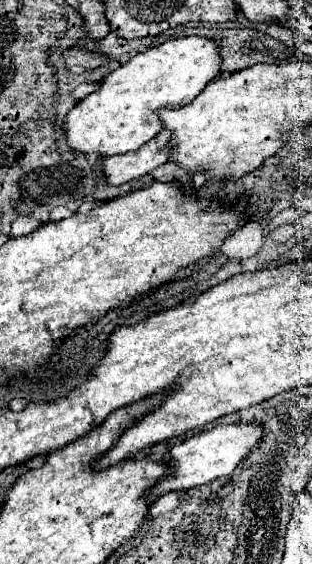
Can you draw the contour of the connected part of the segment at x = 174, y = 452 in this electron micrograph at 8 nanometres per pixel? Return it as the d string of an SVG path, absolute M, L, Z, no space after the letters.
M219 423L209 431L197 433L185 441L175 443L163 457L163 463L167 465L165 475L147 491L147 495L155 499L169 491L189 491L193 487L211 483L213 479L233 473L237 463L257 445L261 431L263 429L259 425L221 425Z

